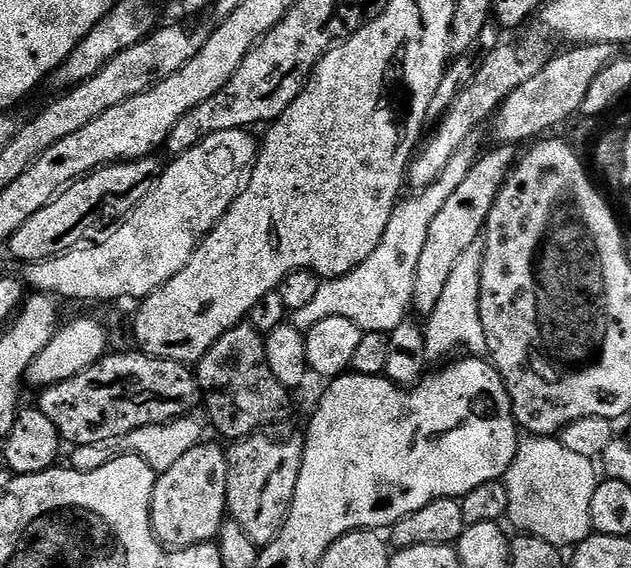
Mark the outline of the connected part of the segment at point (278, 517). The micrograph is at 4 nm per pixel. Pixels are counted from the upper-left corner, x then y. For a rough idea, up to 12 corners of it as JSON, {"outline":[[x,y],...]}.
{"outline":[[299,437],[226,450],[227,517],[261,548],[286,524]]}

